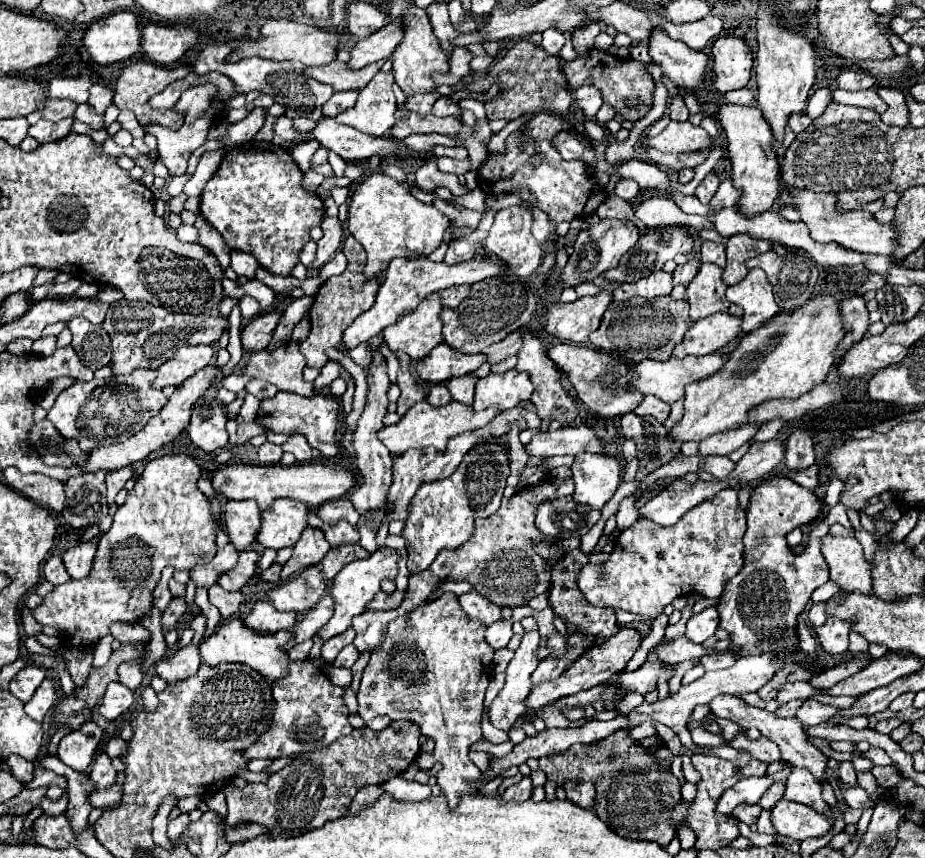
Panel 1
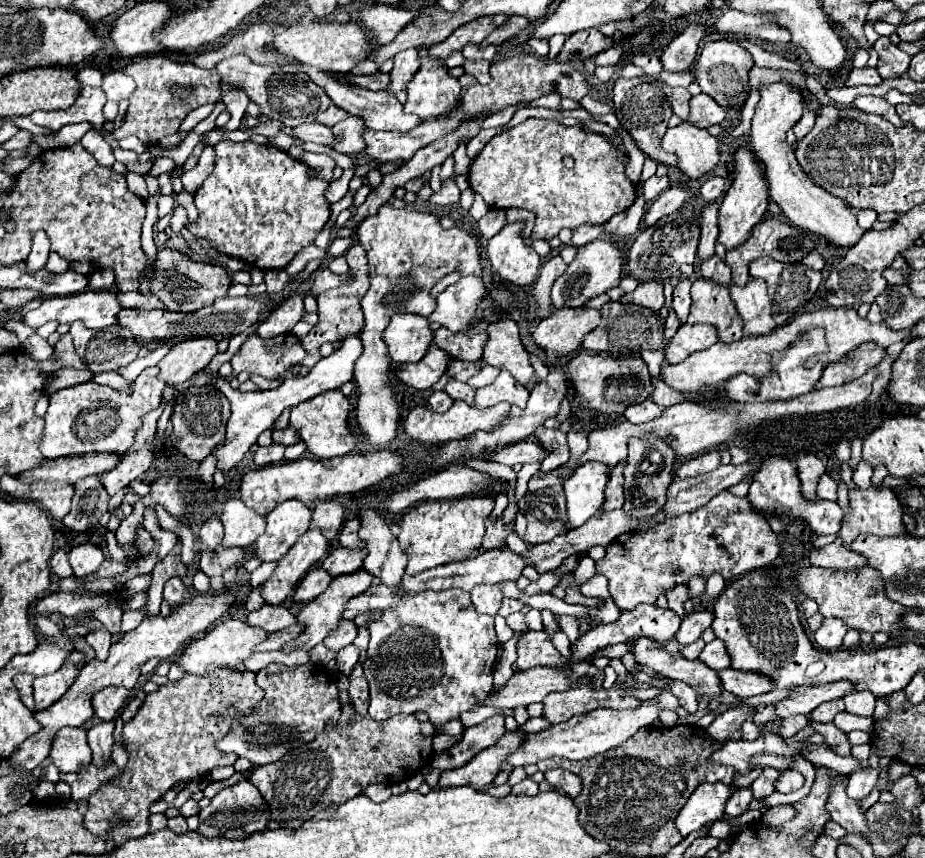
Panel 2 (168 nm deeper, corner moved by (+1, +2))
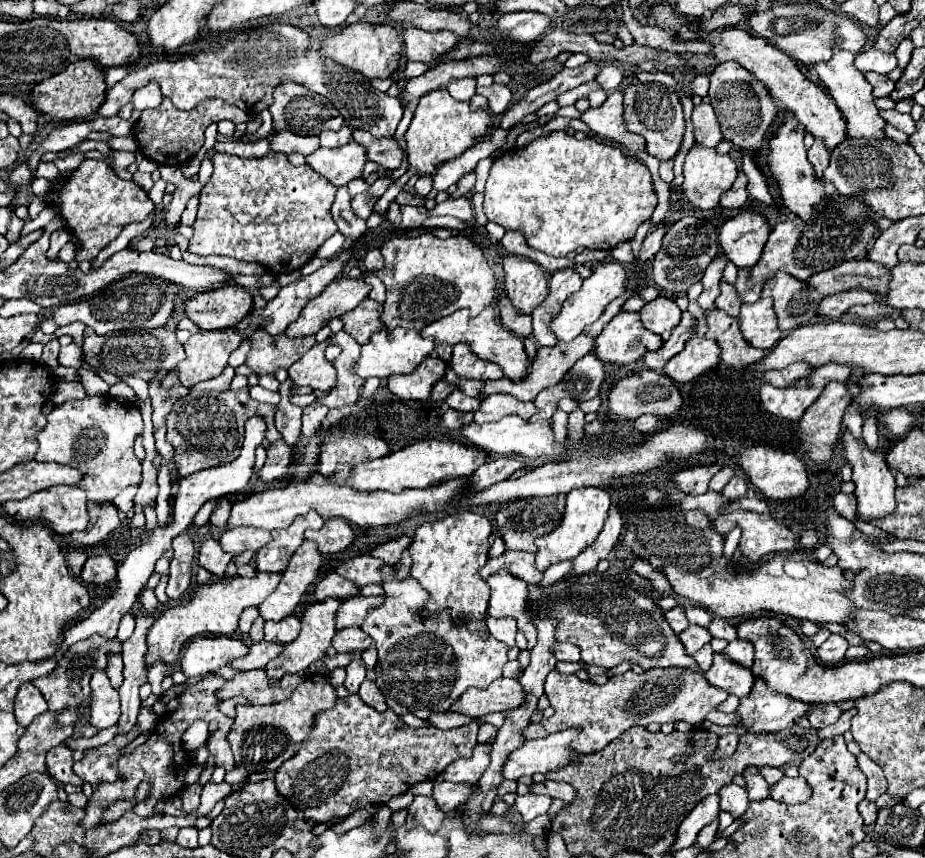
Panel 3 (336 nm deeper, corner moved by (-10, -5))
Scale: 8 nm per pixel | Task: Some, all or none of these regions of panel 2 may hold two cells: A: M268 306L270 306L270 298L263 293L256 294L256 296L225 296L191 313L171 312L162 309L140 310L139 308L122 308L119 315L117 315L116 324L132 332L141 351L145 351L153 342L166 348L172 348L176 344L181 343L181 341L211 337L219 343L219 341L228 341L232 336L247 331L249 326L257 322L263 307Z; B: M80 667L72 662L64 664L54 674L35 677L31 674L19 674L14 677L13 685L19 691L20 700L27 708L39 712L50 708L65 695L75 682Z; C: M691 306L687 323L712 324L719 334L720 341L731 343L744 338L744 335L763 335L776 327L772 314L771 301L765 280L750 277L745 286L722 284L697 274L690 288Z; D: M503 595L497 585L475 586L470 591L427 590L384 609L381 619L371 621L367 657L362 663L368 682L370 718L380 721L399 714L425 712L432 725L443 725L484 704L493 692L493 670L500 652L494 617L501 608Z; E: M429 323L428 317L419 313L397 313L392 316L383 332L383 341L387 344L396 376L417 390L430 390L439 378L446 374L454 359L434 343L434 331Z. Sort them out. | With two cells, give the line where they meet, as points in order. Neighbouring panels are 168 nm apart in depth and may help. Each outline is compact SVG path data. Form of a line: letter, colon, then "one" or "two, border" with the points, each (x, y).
A: one
B: two, border (35, 677), (32, 682), (34, 710)
C: two, border (730, 285), (729, 296), (741, 319), (742, 332), (744, 334)
D: two, border (470, 591), (471, 603), (481, 613), (494, 616)
E: two, border (434, 343), (428, 348), (426, 354), (417, 361), (395, 366)

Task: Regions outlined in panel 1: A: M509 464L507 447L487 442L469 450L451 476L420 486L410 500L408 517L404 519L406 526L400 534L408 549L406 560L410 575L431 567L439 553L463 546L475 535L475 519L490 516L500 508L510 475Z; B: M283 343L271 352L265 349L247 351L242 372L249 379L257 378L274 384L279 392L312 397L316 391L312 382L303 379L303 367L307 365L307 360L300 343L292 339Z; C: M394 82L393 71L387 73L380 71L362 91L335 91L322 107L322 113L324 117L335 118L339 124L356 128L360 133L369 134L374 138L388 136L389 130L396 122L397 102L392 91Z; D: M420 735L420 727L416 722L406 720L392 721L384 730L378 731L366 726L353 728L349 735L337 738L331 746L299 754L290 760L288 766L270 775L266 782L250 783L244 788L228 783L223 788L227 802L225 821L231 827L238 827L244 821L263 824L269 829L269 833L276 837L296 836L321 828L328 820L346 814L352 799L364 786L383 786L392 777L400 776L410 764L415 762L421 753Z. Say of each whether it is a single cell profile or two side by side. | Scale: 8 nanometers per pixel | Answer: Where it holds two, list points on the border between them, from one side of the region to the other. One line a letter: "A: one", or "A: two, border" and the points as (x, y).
A: one
B: one
C: two, border (359, 91), (354, 105), (341, 111), (334, 117)
D: one

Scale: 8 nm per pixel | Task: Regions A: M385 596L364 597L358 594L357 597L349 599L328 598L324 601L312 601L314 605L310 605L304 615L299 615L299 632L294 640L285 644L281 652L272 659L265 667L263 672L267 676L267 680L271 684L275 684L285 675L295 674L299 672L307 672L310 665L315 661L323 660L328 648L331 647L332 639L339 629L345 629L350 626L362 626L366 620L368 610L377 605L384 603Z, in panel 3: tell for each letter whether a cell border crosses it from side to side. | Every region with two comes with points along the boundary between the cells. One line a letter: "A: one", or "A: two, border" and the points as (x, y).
A: two, border (343, 600), (338, 605), (334, 615), (334, 626), (337, 629)

